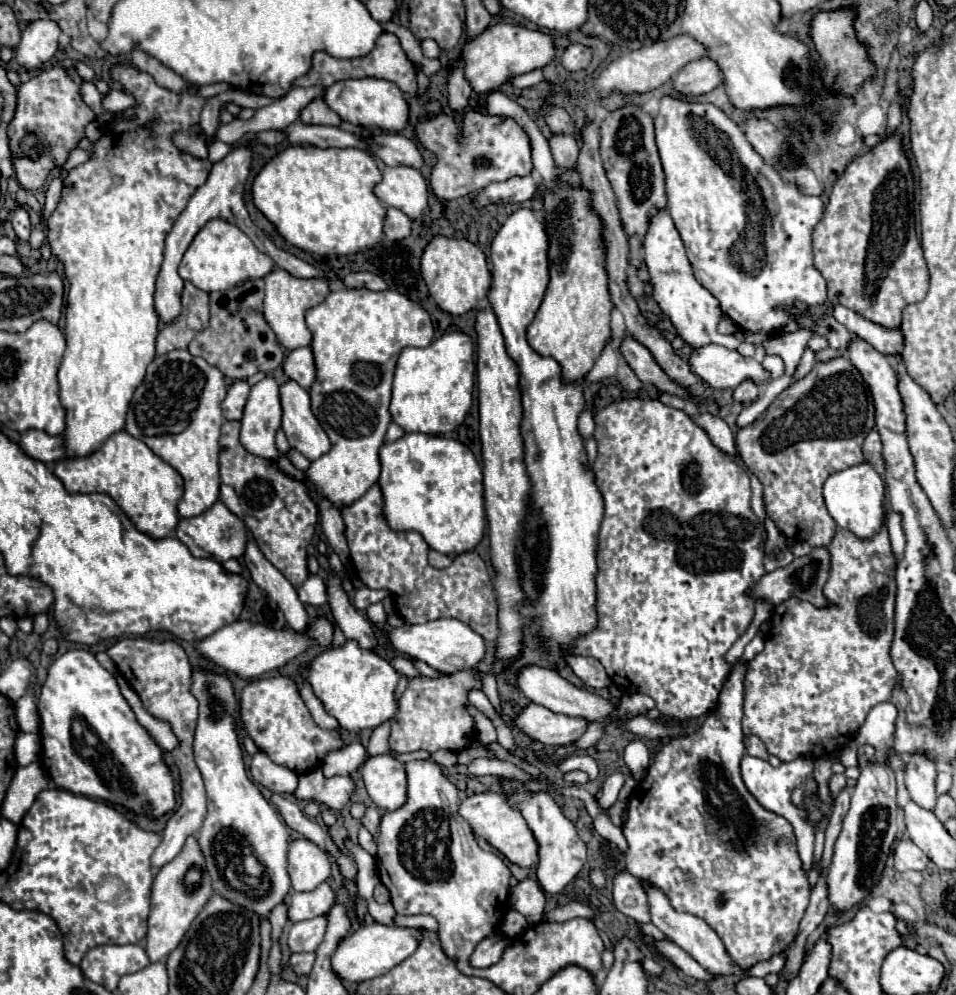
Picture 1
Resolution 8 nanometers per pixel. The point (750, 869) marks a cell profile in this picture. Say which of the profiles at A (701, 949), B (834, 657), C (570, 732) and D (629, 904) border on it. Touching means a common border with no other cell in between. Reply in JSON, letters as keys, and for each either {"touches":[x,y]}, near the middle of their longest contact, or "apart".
{"A":{"touches":[699,918]},"B":{"touches":[743,700]},"C":"apart","D":{"touches":[631,873]}}

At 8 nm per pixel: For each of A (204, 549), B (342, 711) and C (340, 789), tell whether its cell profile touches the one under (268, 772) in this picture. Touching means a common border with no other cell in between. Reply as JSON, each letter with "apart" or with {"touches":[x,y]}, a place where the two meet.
{"A":"apart","B":"apart","C":{"touches":[297,785]}}

